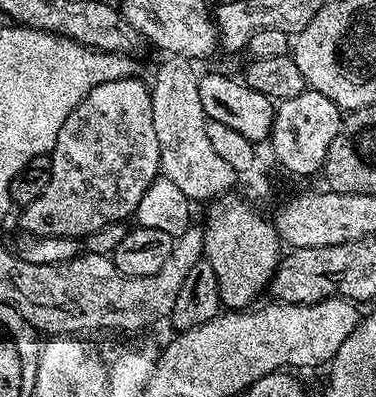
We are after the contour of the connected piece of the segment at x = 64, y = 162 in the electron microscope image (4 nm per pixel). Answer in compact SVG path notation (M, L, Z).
M141 77L121 78L94 86L84 100L72 108L49 153L48 188L44 188L44 192L40 192L40 196L21 211L22 226L30 236L80 240L96 232L96 228L104 228L104 224L129 219L129 214L131 217L137 211L140 196L144 196L155 178L159 177L162 164L156 128L152 124L151 87L142 81Z

